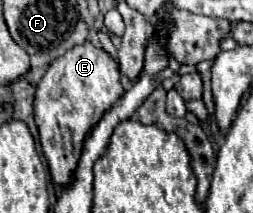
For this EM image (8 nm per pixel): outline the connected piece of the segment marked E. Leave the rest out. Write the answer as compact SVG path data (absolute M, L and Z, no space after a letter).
M90 41L74 45L62 57L50 63L34 95L34 119L38 125L44 157L50 165L56 185L68 185L72 181L72 173L88 131L122 95L124 87L120 83L118 63L112 55L100 47L94 47Z

